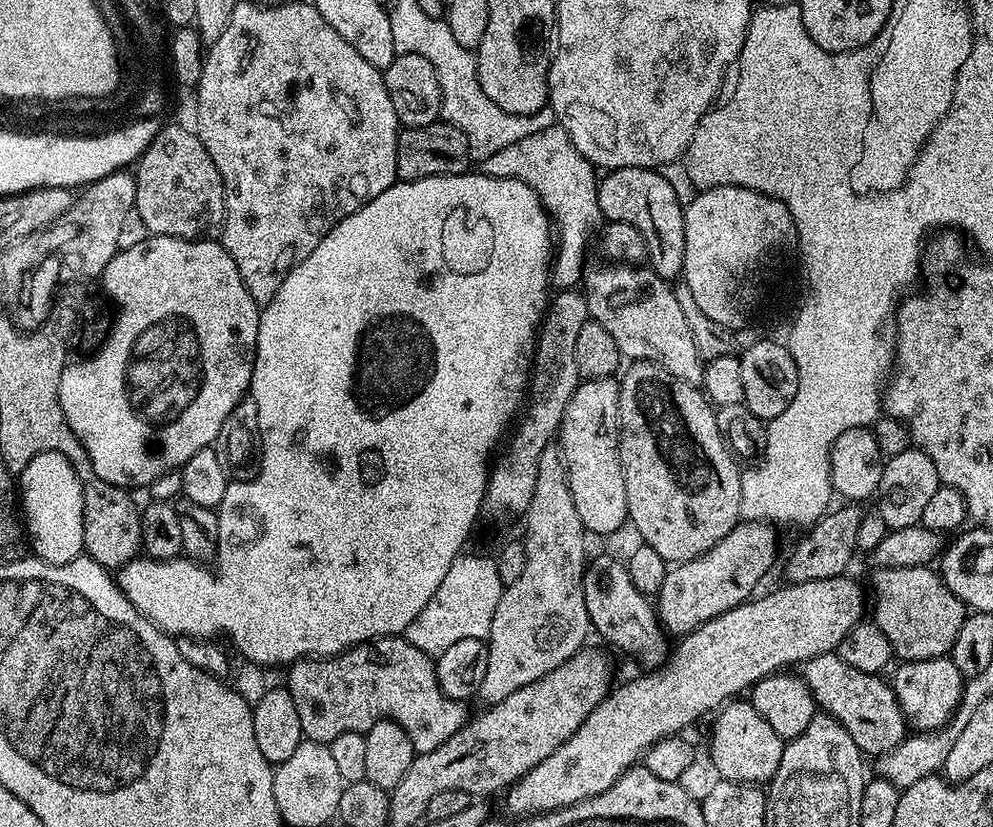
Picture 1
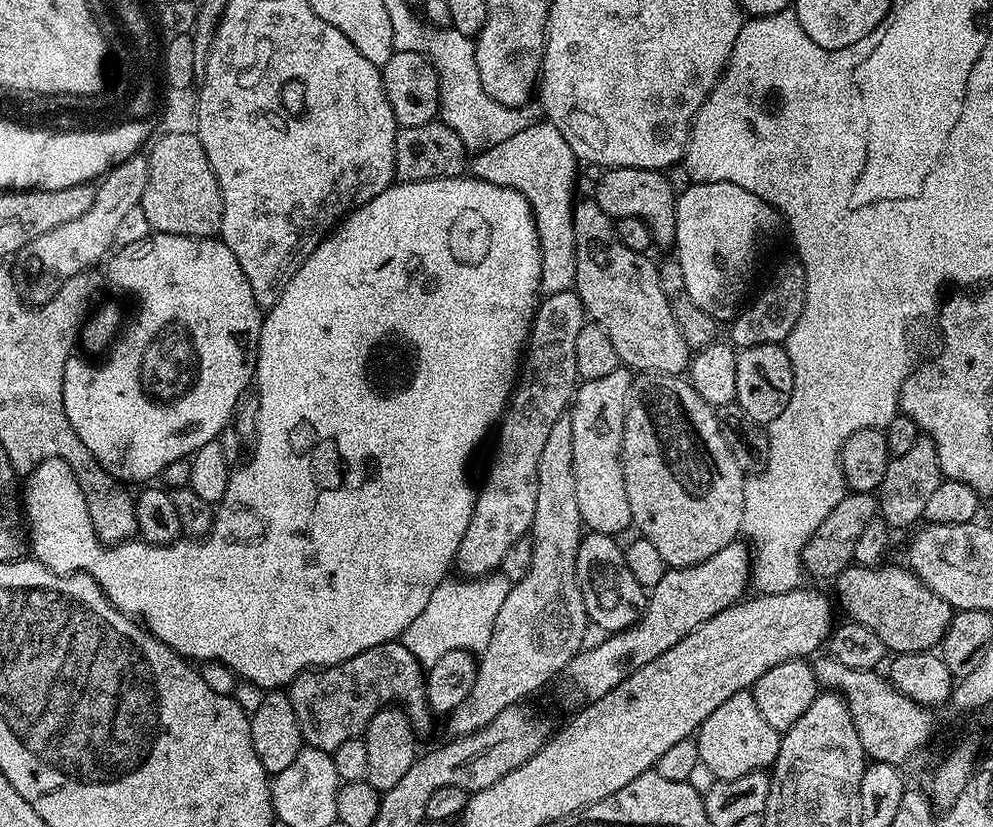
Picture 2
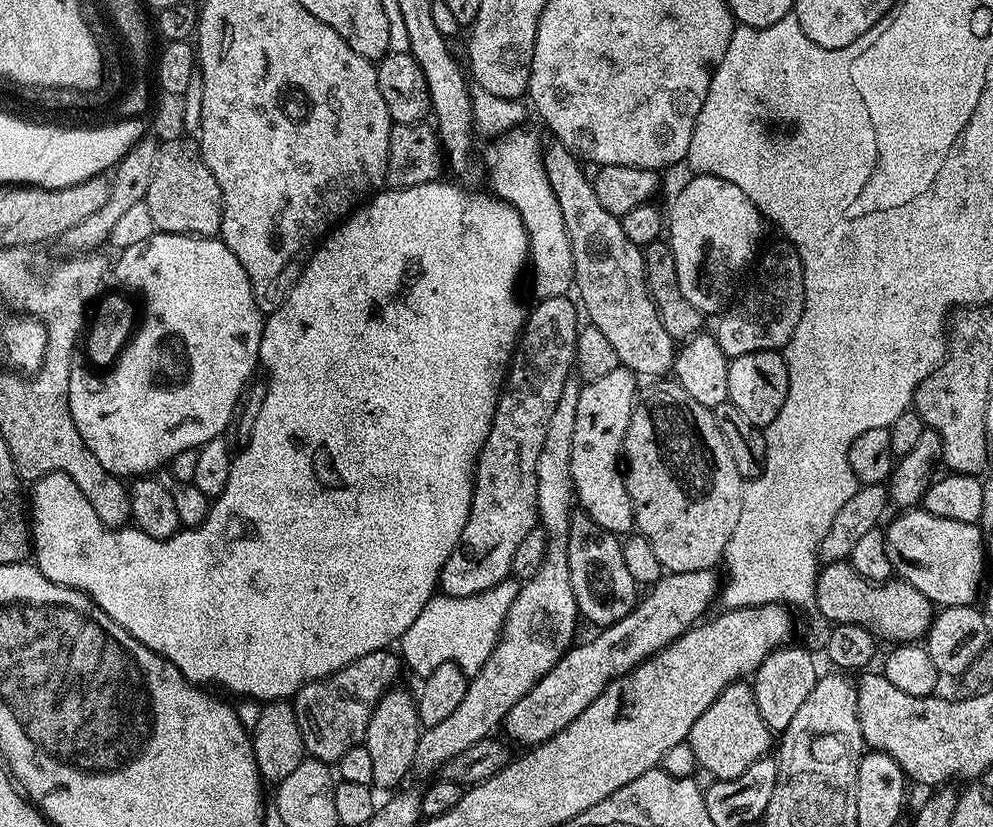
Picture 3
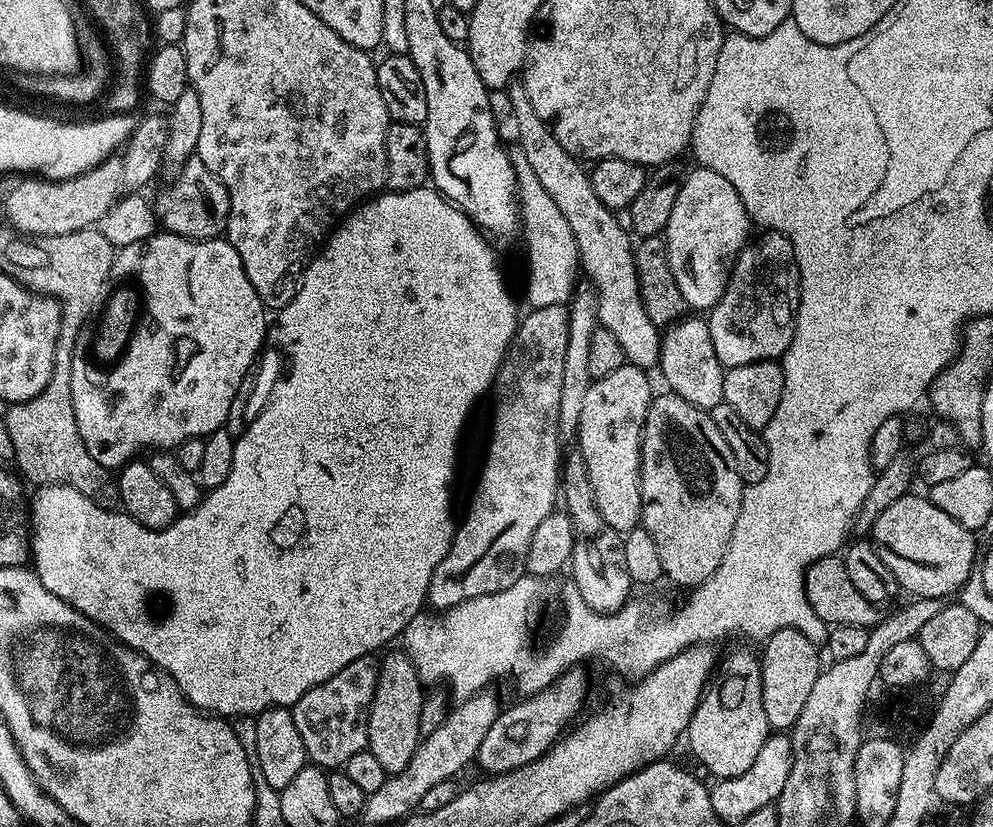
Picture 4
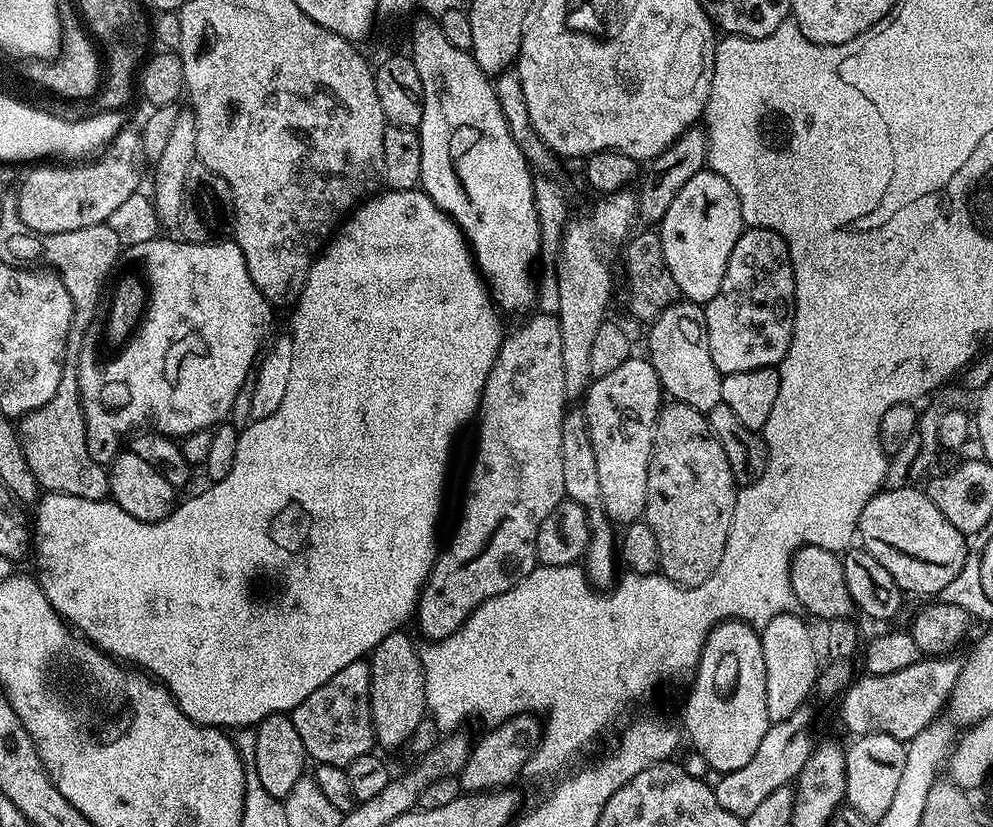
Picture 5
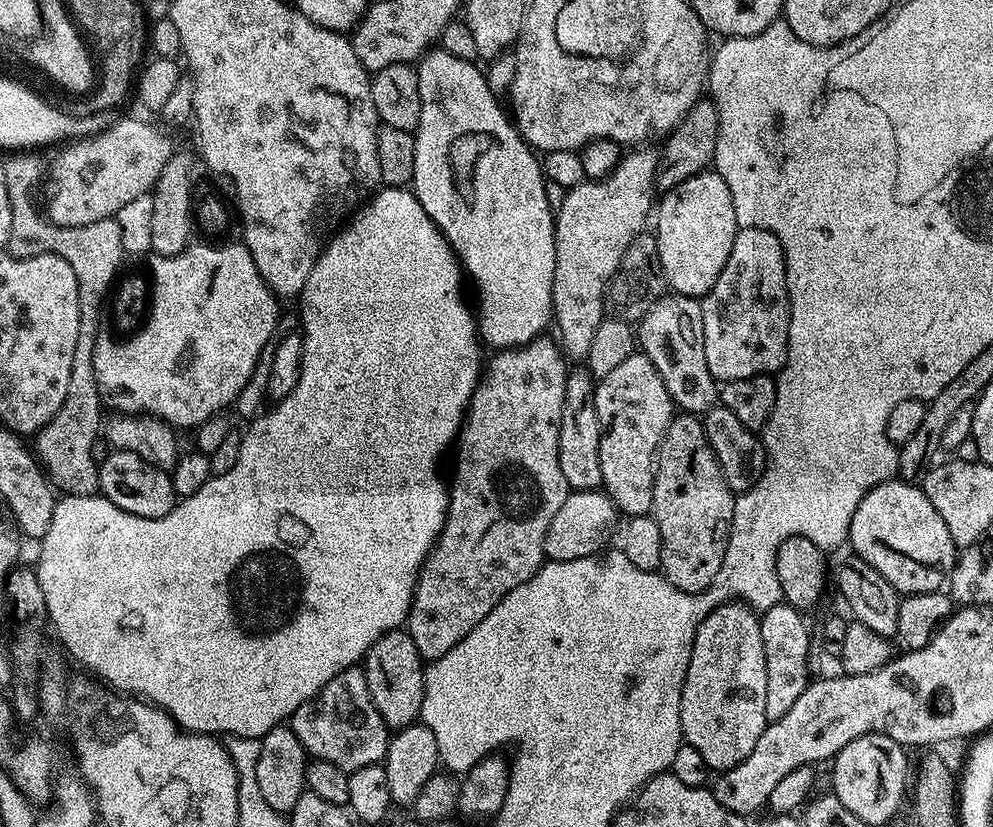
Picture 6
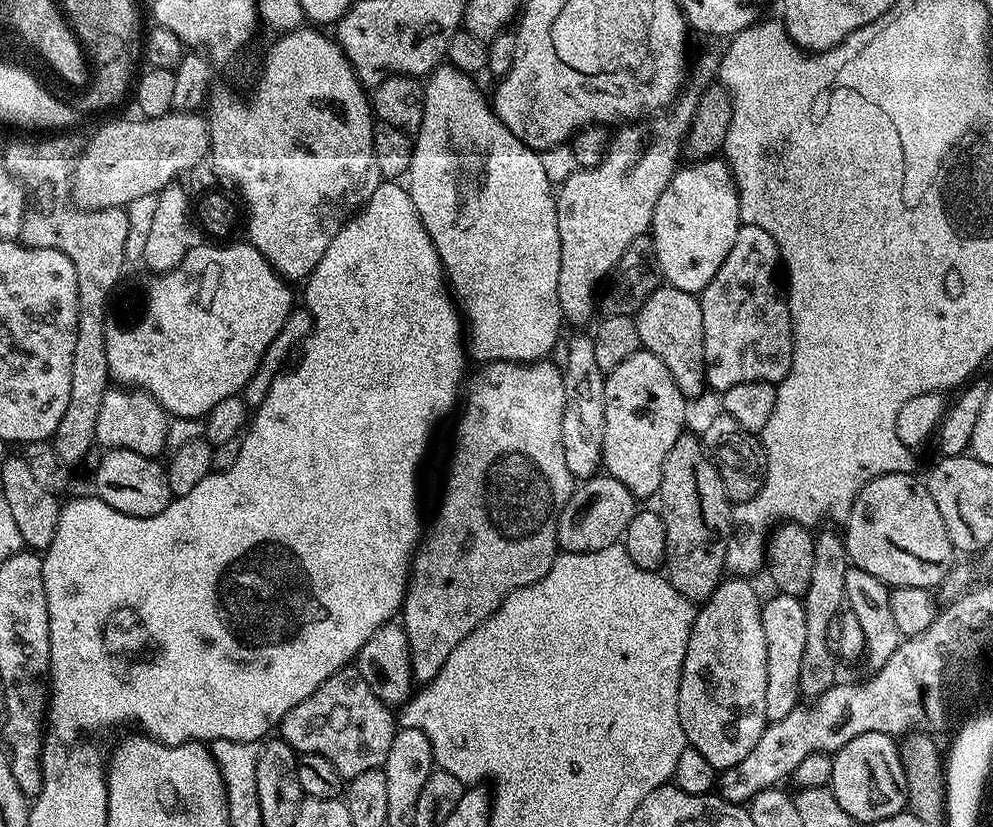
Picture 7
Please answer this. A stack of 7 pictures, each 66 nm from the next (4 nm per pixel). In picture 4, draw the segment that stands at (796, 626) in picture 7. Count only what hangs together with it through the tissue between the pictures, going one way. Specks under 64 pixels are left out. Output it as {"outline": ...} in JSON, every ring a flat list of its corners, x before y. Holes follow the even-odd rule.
{"outline":[[780,628,768,640,763,641,764,656,759,657,760,677,762,678,762,706,766,709,766,722,772,730,790,730,806,706,806,697,818,674,822,671,817,645,793,628]]}

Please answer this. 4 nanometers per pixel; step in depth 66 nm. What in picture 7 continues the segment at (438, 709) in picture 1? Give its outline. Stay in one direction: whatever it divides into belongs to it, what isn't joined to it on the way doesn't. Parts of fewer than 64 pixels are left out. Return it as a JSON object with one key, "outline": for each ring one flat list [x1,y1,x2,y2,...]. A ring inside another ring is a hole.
{"outline":[[355,666,339,668,310,694,310,698,302,698,290,714,280,719,278,736,298,754,318,754,326,758,340,776,351,778,362,774,362,770,374,770,386,762,390,744,398,733,392,712,393,709,370,690,366,678,362,678]]}

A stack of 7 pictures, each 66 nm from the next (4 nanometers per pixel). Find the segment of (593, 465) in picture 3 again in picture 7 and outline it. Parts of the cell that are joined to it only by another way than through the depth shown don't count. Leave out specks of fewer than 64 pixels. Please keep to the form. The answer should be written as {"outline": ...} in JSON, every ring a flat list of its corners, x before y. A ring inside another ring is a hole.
{"outline":[[646,351,635,352,607,373,604,381,606,426,602,434,602,468,637,498,655,497,662,482,662,466,670,446,685,435,686,398,674,386,670,372,659,358]]}

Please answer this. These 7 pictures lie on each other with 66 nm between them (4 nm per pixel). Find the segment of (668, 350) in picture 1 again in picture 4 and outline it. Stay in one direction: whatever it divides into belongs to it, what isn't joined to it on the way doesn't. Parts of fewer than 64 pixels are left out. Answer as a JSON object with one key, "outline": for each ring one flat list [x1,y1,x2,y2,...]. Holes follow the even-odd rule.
{"outline":[[513,83,507,93,510,116,516,119,516,136,520,139,518,150,523,153,526,162,530,162,530,170,534,170,538,182,542,182,546,194,550,194,550,198,558,202,558,210,562,210,571,232,574,233,574,242,580,255,580,268,583,274,585,272,588,275,588,280,592,283,589,284,591,291,596,294,596,318,599,327,610,330,610,334,618,338,627,363,636,364,645,370,655,369,660,363,662,332,650,318,650,314,646,314,644,303,640,301,636,253,629,229,623,223,620,225,616,221,617,213,607,208,598,194,594,194,589,169,564,149,562,142,554,138,551,128,537,114,534,106,530,106,530,98,523,83]]}

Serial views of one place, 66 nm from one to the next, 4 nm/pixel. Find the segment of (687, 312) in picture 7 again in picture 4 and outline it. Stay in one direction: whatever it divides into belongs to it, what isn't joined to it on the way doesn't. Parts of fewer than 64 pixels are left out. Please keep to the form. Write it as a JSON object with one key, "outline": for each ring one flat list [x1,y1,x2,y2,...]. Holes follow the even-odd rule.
{"outline":[[692,314,673,323,660,337,660,363,658,372,664,375,669,389,686,398,694,406,710,410,724,403,724,367,714,354,714,342,710,342,707,319],[689,319,689,320,688,320],[669,331,669,332,668,332]]}

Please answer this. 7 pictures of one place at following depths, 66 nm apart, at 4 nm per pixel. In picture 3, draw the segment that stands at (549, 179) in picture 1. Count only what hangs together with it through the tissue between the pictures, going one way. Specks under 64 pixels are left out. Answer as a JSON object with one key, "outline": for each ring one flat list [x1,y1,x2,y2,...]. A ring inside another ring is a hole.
{"outline":[[521,126,503,132,489,144,492,145,484,152,484,164,488,167,491,191,518,210,518,218,522,218,522,226,526,226,533,297,545,300,568,296,576,279,574,254,570,234,566,234,566,226,562,222,558,198,554,198,554,190,546,178,544,148,540,144,539,134,531,132,528,126]]}

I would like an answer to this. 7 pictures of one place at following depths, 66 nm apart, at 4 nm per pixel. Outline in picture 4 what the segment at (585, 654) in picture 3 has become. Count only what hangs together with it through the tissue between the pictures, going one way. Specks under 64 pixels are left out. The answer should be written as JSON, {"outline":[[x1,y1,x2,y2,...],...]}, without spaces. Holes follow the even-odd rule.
{"outline":[[583,667,567,668,561,676,550,686,546,686,541,692,535,692,532,696,517,699,517,704,505,707,494,718,494,726,482,738,482,746,478,746,475,767,480,767,481,773,488,776,501,776,504,772,514,770,518,766,533,764,539,756,546,754,557,740,561,739,565,731,564,726,579,712,588,696,588,676,584,673]]}

